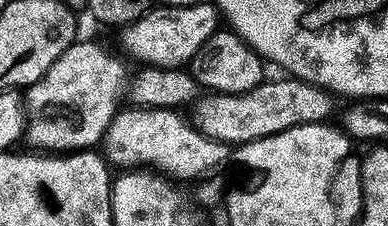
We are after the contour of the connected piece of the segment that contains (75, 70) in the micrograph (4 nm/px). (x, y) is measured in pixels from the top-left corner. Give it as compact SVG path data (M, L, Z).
M92 40L72 44L47 74L27 89L30 136L41 140L48 154L71 154L103 145L114 118L122 111L120 95L125 95L129 76L123 62L102 45Z

